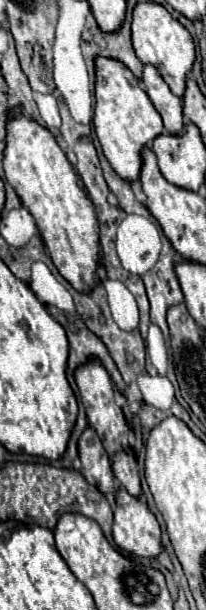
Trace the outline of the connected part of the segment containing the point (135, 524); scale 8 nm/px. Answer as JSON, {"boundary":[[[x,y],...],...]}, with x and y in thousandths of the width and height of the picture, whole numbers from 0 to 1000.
{"boundary":[[[583,795],[553,815],[544,884],[583,900],[689,913],[767,910],[786,900],[777,861],[748,841],[718,834],[689,815],[631,811]]]}

